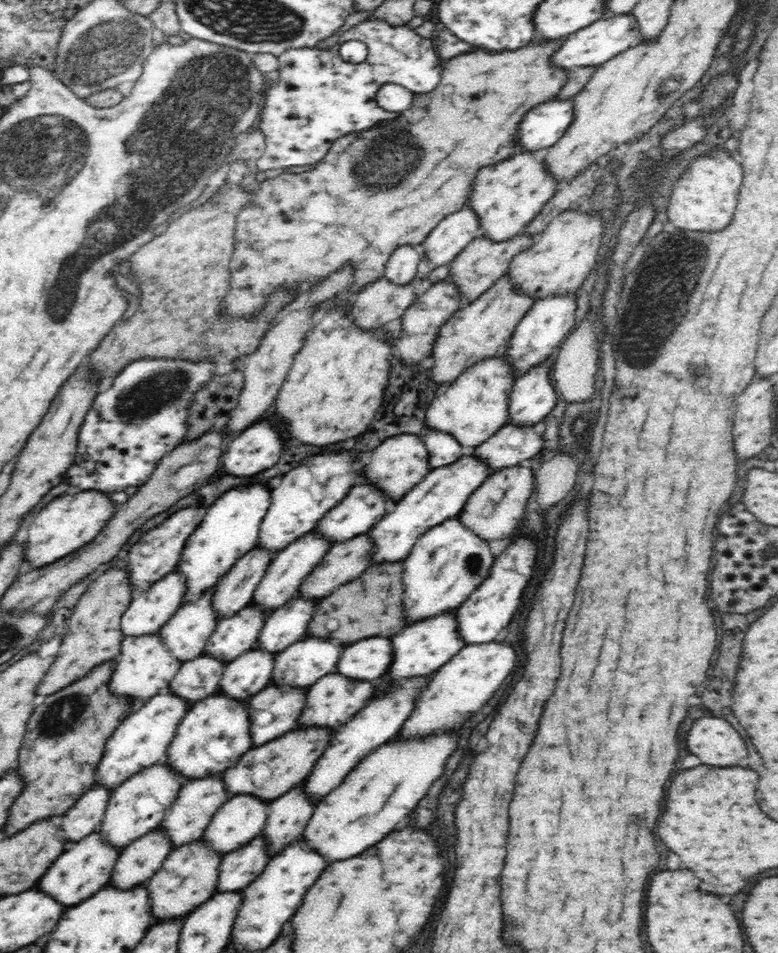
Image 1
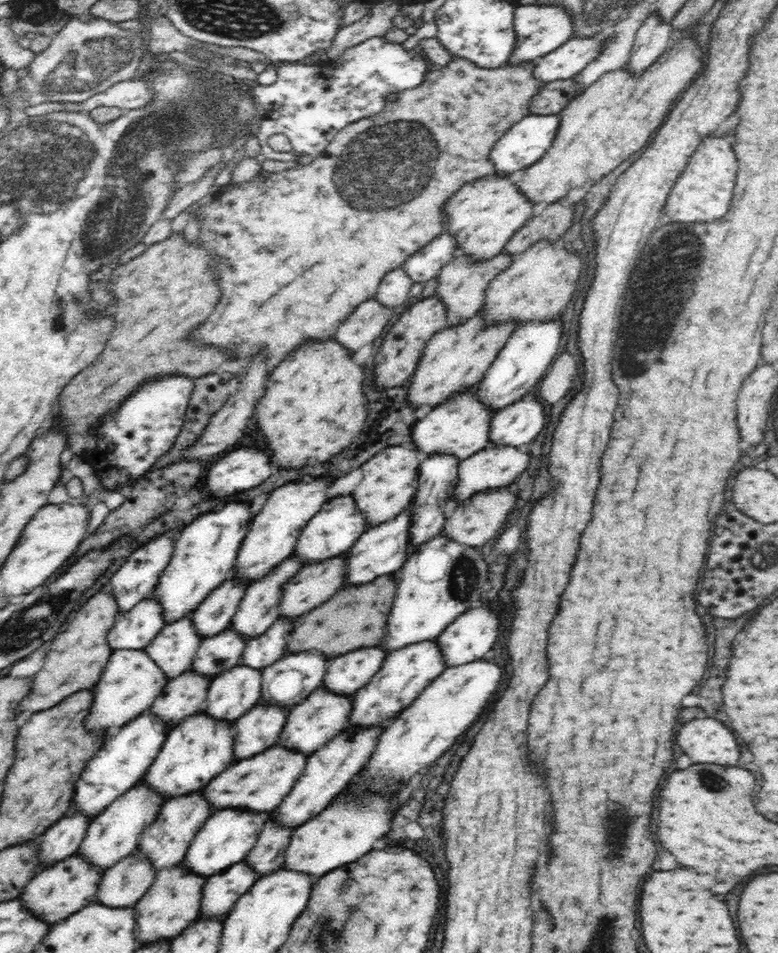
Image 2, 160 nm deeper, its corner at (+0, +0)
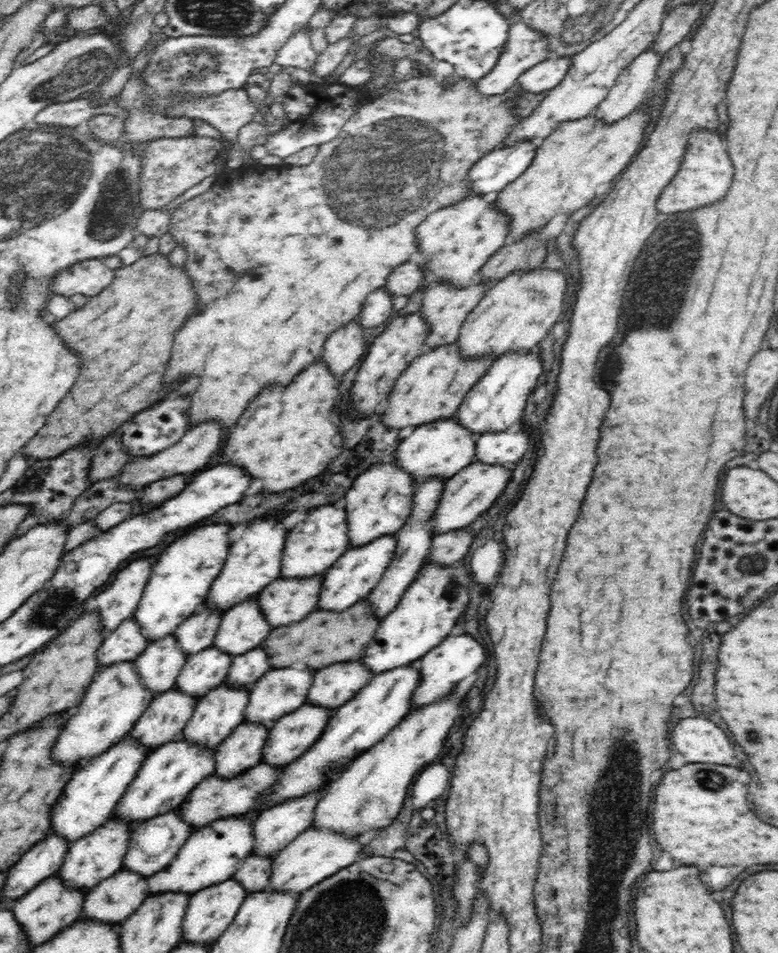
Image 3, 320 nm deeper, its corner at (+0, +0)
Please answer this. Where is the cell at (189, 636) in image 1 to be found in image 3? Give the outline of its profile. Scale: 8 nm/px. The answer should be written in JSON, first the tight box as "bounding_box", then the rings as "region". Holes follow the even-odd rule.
{"bounding_box":[133,634,188,696],"region":[[[168,634],[151,642],[133,661],[133,665],[143,686],[156,696],[175,688],[178,675],[187,660],[188,655],[181,651],[175,636]]]}

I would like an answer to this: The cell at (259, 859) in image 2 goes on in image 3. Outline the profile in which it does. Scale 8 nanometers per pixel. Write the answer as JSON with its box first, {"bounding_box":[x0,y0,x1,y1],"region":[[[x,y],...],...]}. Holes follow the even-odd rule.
{"bounding_box":[232,853,272,893],"region":[[[250,853],[244,862],[238,865],[238,870],[232,877],[248,893],[262,891],[267,889],[270,884],[272,866],[272,856],[258,856]]]}

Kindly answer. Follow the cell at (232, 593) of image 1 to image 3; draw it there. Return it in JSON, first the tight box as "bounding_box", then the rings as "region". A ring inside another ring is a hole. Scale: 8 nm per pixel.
{"bounding_box":[173,608,226,655],"region":[[[201,608],[178,625],[173,635],[184,655],[196,655],[213,644],[222,615],[226,610]]]}

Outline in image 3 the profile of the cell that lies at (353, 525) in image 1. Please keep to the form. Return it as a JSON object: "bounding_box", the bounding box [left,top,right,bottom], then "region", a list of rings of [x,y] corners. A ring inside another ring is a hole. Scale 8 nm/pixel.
{"bounding_box":[281,504,349,578],"region":[[[334,504],[318,506],[310,511],[306,520],[298,522],[286,536],[282,552],[281,578],[306,578],[323,574],[349,549],[348,520],[345,509],[336,509]]]}

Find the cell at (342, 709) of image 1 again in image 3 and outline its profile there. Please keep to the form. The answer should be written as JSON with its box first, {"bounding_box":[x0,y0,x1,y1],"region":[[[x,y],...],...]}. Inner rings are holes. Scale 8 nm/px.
{"bounding_box":[261,703,334,766],"region":[[[304,703],[302,708],[294,710],[294,714],[286,714],[270,725],[268,738],[262,749],[261,762],[274,766],[285,766],[296,760],[321,737],[323,730],[329,725],[334,709],[325,706],[314,706]]]}

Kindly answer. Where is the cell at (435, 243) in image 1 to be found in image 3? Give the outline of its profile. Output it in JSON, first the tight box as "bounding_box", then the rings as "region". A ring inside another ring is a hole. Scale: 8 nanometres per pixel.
{"bounding_box":[383,261,424,297],"region":[[[408,261],[396,266],[386,279],[383,288],[394,297],[409,296],[415,290],[421,289],[422,284],[424,284],[424,267],[417,263],[408,263]]]}

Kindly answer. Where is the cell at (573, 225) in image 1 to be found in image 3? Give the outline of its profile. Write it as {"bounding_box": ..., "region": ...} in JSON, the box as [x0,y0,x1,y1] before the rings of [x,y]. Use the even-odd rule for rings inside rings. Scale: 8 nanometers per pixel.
{"bounding_box":[457,269,566,358],"region":[[[550,269],[514,270],[486,290],[480,302],[466,317],[457,338],[463,358],[491,354],[498,358],[506,352],[530,352],[538,347],[552,327],[558,323],[564,306],[566,277]]]}

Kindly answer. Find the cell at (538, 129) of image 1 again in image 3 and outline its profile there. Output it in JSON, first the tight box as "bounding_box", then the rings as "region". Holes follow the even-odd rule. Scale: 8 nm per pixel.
{"bounding_box":[469,140,536,196],"region":[[[522,140],[506,148],[496,147],[486,153],[469,170],[470,193],[495,196],[517,180],[530,166],[535,155],[536,140]]]}

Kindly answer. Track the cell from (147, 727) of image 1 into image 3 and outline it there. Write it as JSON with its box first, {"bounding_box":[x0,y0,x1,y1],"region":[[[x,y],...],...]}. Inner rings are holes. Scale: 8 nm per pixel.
{"bounding_box":[50,734,150,844],"region":[[[128,734],[94,760],[77,768],[51,810],[50,833],[55,833],[60,838],[63,836],[71,844],[94,832],[98,826],[102,826],[102,823],[113,814],[118,801],[122,800],[122,795],[137,776],[138,770],[149,754],[150,750]]]}

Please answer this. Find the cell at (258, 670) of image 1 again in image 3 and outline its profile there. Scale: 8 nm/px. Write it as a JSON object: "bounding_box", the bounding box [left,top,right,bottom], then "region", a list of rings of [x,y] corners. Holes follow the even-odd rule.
{"bounding_box":[180,682,250,749],"region":[[[225,682],[212,688],[206,696],[202,696],[195,706],[192,718],[188,720],[180,734],[186,742],[193,742],[198,746],[216,749],[238,724],[244,721],[244,711],[248,704],[250,686],[228,686]]]}

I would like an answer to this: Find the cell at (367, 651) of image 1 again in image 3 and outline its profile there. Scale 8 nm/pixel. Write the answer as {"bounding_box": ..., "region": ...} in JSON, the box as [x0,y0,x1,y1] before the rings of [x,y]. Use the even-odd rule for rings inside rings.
{"bounding_box":[306,660,374,709],"region":[[[362,660],[335,663],[313,674],[313,684],[308,691],[306,703],[337,709],[354,698],[374,676]]]}

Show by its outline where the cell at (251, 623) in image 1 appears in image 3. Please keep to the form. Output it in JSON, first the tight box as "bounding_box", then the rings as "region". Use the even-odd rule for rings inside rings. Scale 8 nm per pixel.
{"bounding_box":[175,645,233,698],"region":[[[213,645],[208,646],[199,654],[188,657],[175,688],[194,698],[206,696],[212,688],[225,682],[233,658]]]}

